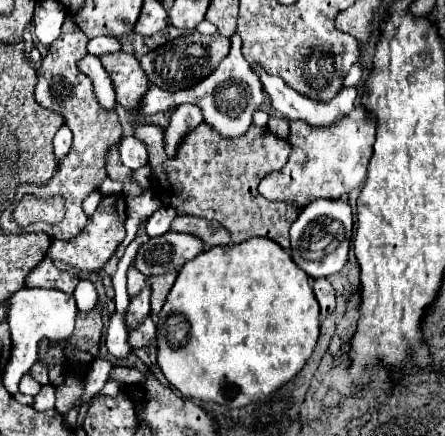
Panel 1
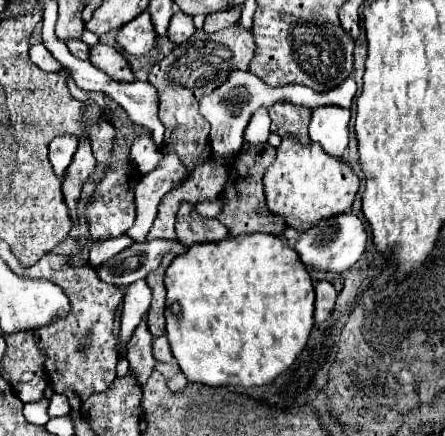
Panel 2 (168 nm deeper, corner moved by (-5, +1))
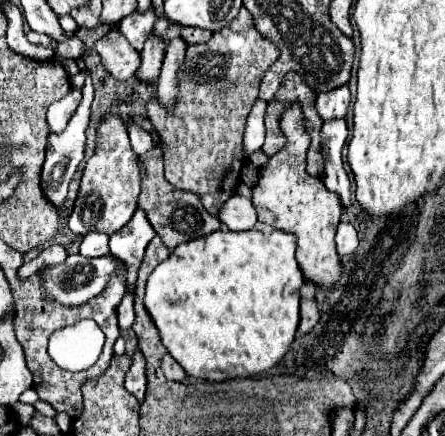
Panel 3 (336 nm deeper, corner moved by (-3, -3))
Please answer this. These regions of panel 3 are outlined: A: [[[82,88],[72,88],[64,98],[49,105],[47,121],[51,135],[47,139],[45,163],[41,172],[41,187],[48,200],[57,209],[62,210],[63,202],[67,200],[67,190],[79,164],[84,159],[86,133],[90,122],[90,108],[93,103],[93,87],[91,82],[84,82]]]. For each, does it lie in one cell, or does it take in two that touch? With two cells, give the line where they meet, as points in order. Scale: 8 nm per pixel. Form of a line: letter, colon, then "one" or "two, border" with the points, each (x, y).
A: two, border (82, 88), (83, 96), (81, 101), (68, 119), (65, 127), (58, 133), (51, 133)

